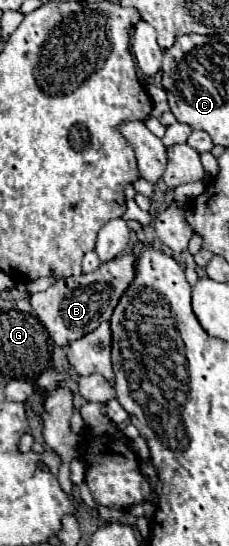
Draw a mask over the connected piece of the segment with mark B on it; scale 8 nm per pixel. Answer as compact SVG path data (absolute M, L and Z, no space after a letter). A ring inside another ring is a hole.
M120 255L108 263L102 263L94 273L82 273L78 277L64 277L50 285L46 291L32 293L30 305L36 317L44 323L54 345L70 345L72 341L84 337L92 329L100 325L100 321L108 321L112 317L114 307L118 305L122 293L136 277L136 255Z

